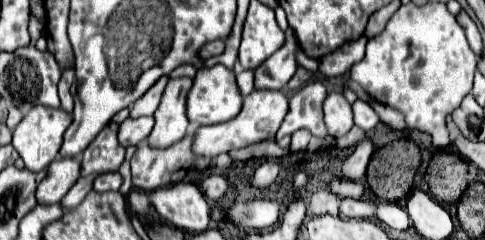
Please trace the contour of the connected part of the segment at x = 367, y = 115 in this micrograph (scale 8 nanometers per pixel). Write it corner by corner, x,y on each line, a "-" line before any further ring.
357,100
353,104
353,116
355,116
355,124
359,128
363,128
365,132
373,130
381,122
379,116
377,116
377,112
367,102
361,102
361,100

